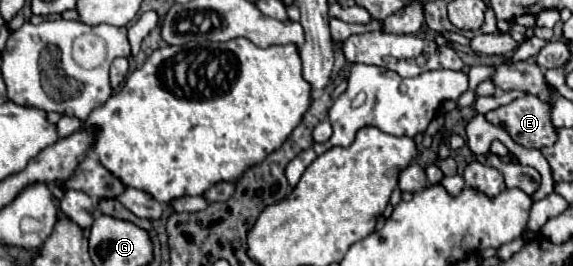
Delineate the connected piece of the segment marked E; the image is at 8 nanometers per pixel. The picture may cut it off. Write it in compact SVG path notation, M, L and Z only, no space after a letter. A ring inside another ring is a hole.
M526 95L488 111L484 117L492 125L502 127L518 145L542 149L556 143L556 127L550 121L550 113L552 101Z

